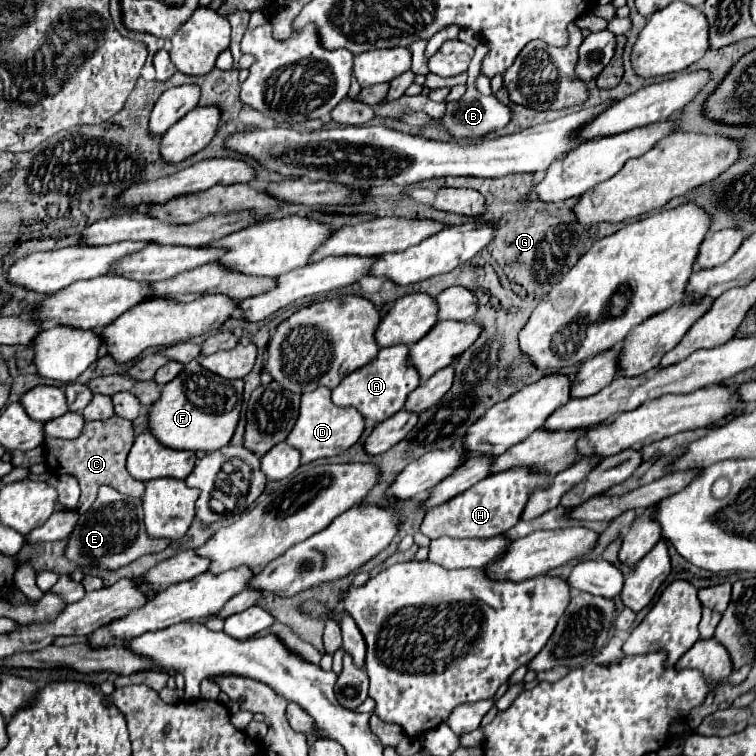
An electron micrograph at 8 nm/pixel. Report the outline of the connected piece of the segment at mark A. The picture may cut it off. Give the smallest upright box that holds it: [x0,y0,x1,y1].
[331,345,419,423]

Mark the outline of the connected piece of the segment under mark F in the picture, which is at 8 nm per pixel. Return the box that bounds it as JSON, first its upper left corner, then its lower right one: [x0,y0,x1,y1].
[147,361,243,453]

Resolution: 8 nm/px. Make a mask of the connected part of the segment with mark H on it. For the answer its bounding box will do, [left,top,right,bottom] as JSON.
[421,467,553,539]

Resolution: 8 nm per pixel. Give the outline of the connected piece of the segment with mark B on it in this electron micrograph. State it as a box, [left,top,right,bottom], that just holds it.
[443,55,513,139]

